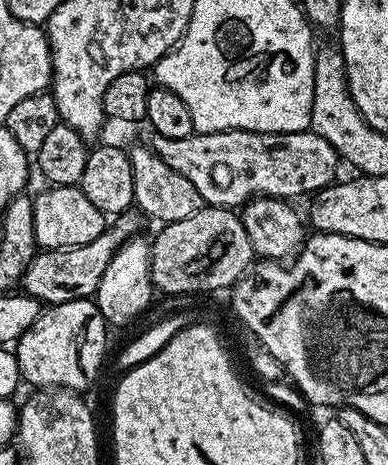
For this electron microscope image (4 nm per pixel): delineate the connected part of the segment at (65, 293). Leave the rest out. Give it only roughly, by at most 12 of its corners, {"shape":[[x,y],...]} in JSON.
{"shape":[[115,216],[94,241],[41,250],[23,290],[41,304],[92,299],[141,216]]}

